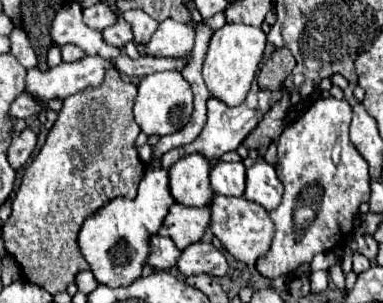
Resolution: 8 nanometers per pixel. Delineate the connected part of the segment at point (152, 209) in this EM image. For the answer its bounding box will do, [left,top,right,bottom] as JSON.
[77,24,211,286]

